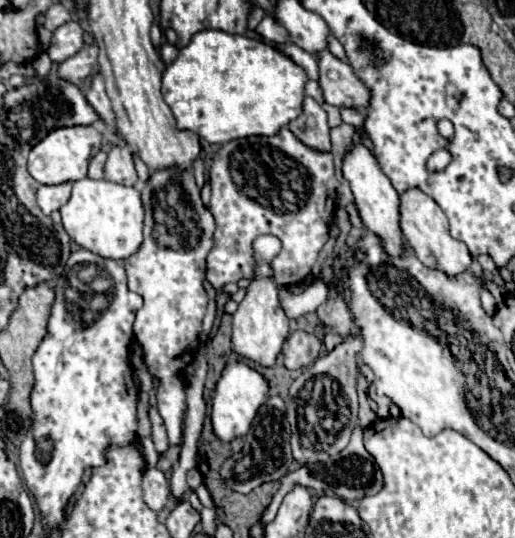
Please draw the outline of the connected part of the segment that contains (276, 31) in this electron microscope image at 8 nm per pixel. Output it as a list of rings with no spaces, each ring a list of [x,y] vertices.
[[[265,16],[261,20],[261,24],[257,26],[257,32],[267,40],[267,42],[273,42],[273,44],[289,44],[291,38],[289,38],[289,32],[277,22],[273,20],[271,16]]]

